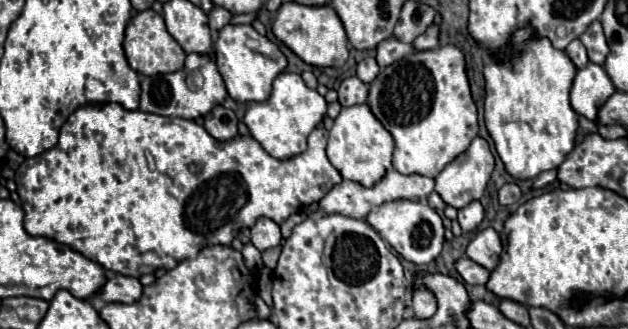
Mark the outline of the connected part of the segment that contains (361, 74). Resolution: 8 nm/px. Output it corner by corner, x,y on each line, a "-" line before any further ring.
373,56
361,60
359,66
357,66
357,78
363,80
365,84
369,84
371,80
375,80
377,72
379,72
379,64
377,64
377,60

